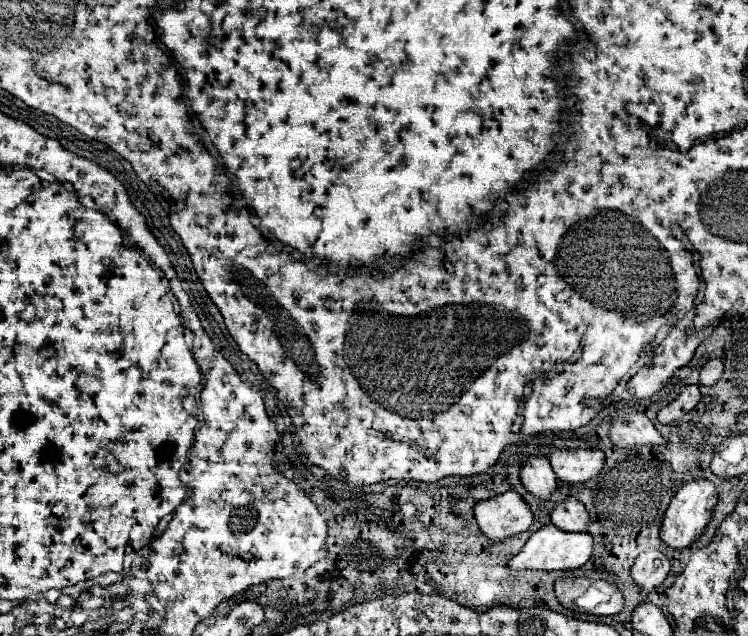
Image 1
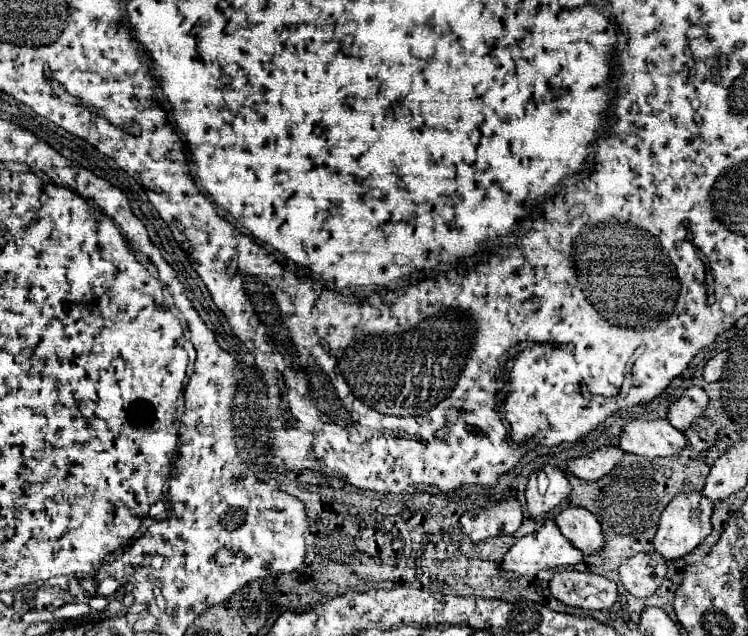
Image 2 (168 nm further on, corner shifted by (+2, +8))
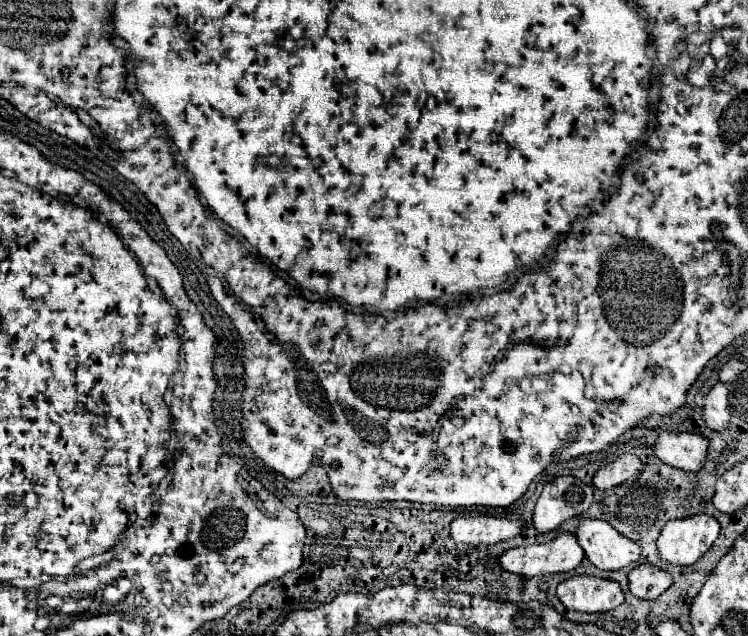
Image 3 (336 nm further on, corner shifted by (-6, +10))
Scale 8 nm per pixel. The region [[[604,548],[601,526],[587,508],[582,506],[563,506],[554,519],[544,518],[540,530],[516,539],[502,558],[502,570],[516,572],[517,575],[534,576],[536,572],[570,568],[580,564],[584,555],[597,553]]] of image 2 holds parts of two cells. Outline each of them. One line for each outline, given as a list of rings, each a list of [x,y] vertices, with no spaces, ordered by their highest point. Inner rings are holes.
[[[565,505],[562,511],[555,515],[554,522],[568,542],[581,549],[583,555],[597,553],[604,548],[601,526],[587,508]]]
[[[544,518],[540,530],[516,539],[515,543],[504,553],[501,568],[516,572],[517,575],[534,576],[539,571],[556,570],[562,567],[570,568],[580,564],[583,559],[583,551],[576,548],[572,542],[568,542],[567,538],[559,531],[554,519]]]

